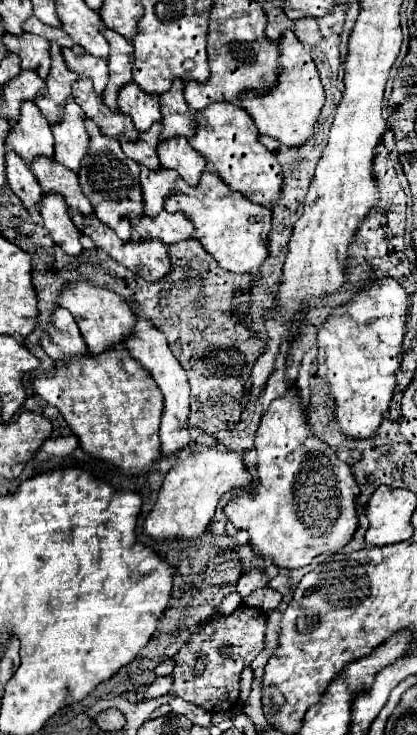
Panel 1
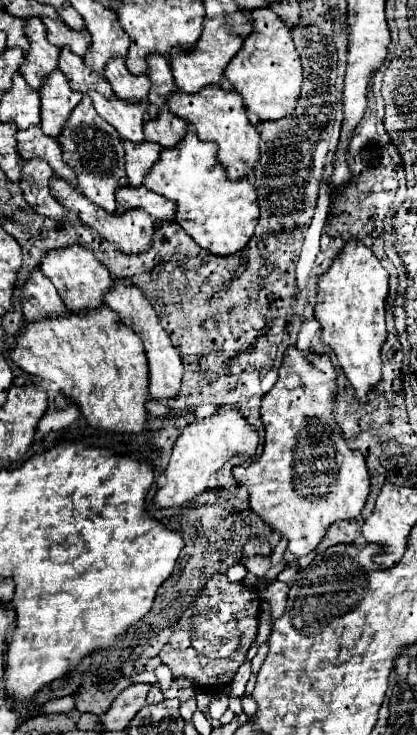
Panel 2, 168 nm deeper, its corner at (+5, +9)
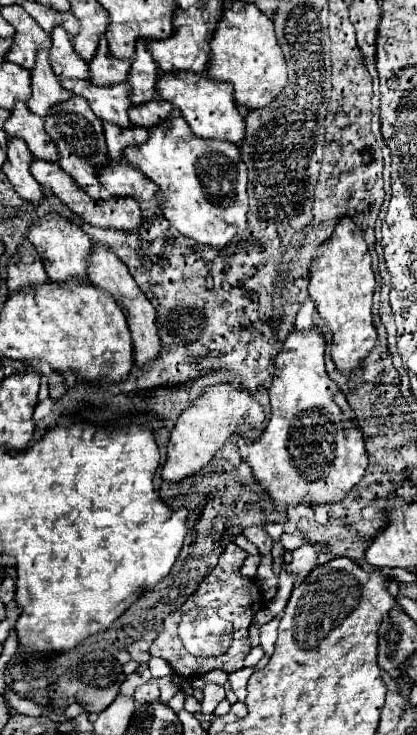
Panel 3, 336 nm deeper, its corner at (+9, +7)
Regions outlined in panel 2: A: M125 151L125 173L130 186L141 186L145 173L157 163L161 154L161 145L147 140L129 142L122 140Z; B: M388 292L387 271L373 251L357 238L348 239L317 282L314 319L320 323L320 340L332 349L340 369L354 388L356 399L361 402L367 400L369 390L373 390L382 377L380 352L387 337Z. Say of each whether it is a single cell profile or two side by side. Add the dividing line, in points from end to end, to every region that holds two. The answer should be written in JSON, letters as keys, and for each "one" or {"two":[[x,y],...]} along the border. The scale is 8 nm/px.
{"A":"one","B":"one"}

